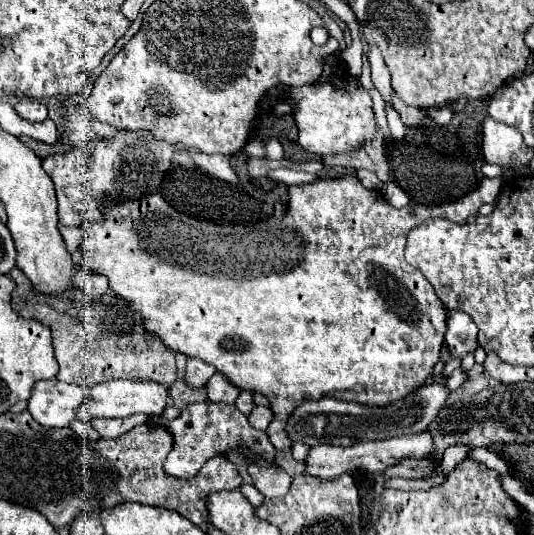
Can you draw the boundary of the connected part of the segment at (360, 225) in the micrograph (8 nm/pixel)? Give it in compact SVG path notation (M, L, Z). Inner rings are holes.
M195 168L195 170L177 170L175 178L169 178L169 184L163 184L163 194L155 192L143 200L107 200L103 198L99 202L99 210L103 210L103 220L89 224L87 236L83 240L83 258L79 260L79 266L87 274L103 274L109 280L109 288L125 300L131 308L135 308L145 322L145 330L151 334L157 334L161 342L171 350L171 352L181 352L187 358L199 358L203 362L209 362L221 372L233 386L239 390L249 390L249 392L261 392L263 396L269 398L271 410L273 410L273 420L269 422L265 434L267 434L271 444L277 450L287 450L291 448L291 438L287 436L285 425L289 416L293 414L295 406L299 406L305 400L313 398L345 398L347 402L359 402L367 406L387 406L393 404L401 398L405 398L409 392L419 388L429 376L433 366L439 362L439 352L441 352L441 342L443 342L443 330L447 314L443 314L443 304L433 292L431 284L427 278L413 268L411 264L405 262L403 258L403 248L407 242L409 230L425 222L427 218L447 218L459 224L467 222L467 216L475 216L481 204L493 204L499 198L501 192L501 178L483 178L477 190L471 194L465 194L463 198L449 202L449 204L439 204L439 206L419 206L415 204L415 214L409 212L409 208L393 208L391 204L385 202L383 194L377 190L367 190L355 174L345 174L341 178L331 178L331 180L315 180L311 184L297 184L289 186L289 208L283 218L265 218L257 220L253 218L253 212L249 216L249 202L247 192L241 194L239 186L231 186L223 180L217 180L209 176L205 170Z

